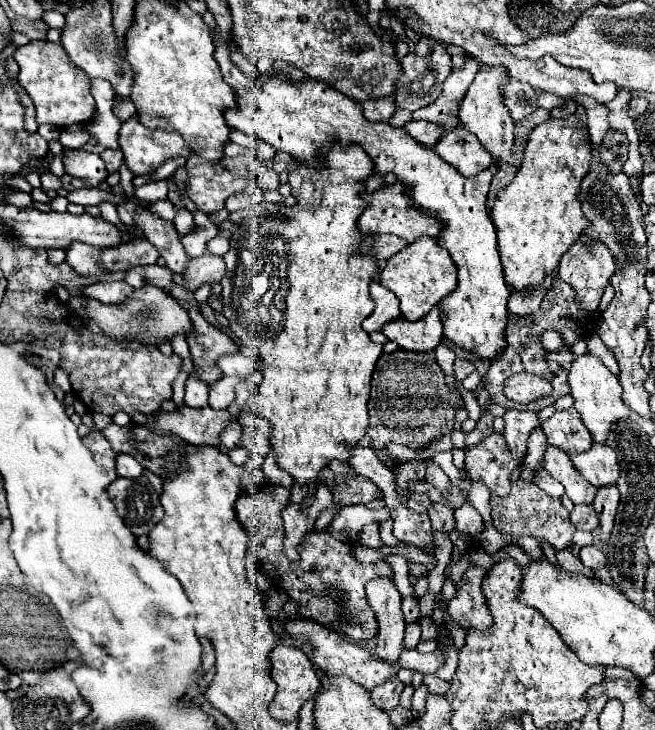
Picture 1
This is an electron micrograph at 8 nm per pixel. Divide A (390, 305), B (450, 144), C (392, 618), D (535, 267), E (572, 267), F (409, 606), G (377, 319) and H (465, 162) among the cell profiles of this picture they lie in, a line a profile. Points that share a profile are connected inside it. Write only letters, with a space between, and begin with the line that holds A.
A G
B H
C
D
E
F

